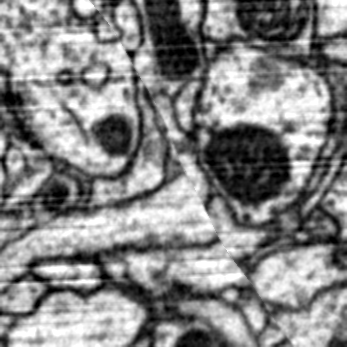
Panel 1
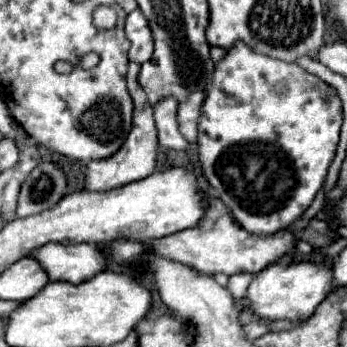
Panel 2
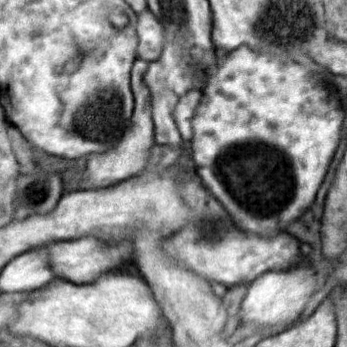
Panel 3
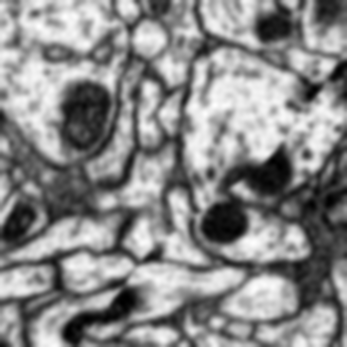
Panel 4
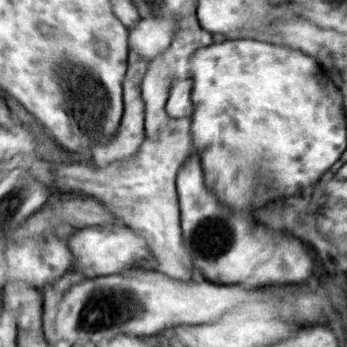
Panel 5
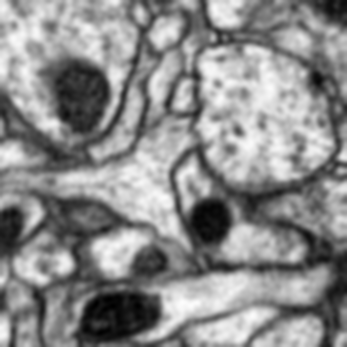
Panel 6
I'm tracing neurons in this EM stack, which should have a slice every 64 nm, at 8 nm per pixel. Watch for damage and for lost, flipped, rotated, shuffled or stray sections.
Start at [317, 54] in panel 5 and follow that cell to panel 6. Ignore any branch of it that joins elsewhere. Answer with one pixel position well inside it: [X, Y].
[292, 38]

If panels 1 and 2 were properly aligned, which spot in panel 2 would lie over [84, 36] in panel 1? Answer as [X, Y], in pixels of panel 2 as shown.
[76, 23]

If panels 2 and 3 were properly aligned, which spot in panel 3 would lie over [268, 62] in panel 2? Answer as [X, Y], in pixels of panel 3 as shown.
[271, 66]

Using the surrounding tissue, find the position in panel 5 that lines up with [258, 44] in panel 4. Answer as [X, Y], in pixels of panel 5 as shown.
[267, 33]

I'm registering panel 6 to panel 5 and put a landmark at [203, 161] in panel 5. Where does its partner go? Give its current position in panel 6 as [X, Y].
[201, 156]

